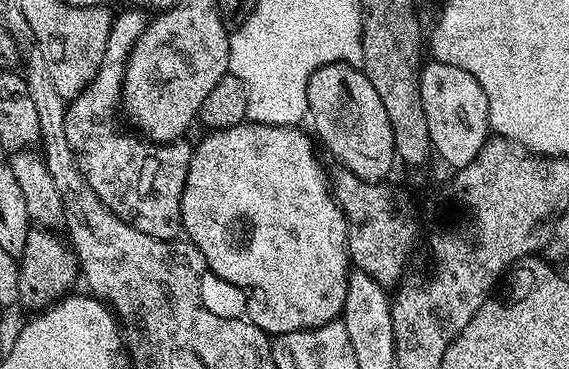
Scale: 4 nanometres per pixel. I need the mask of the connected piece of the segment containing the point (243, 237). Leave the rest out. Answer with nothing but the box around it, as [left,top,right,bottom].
[182,120,350,335]

